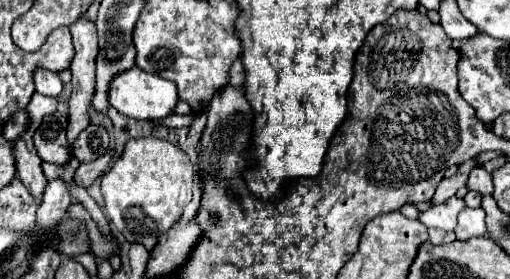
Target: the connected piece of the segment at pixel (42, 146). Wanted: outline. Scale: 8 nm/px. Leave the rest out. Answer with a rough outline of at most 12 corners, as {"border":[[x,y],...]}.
{"border":[[58,112],[44,116],[34,146],[44,162],[70,160],[68,120]]}

